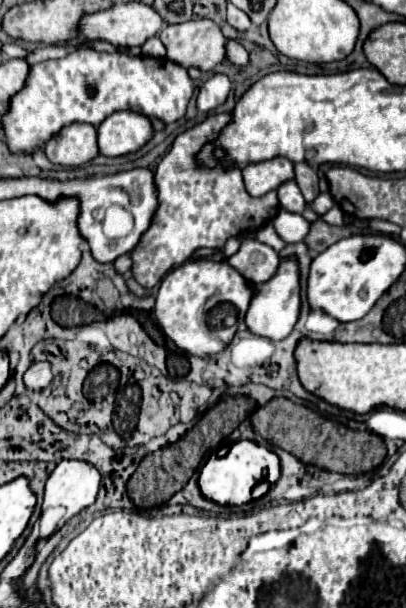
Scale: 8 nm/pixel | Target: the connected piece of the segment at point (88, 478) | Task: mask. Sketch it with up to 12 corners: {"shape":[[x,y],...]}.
{"shape":[[61,460],[45,484],[43,506],[63,506],[59,524],[95,502],[101,474]]}

